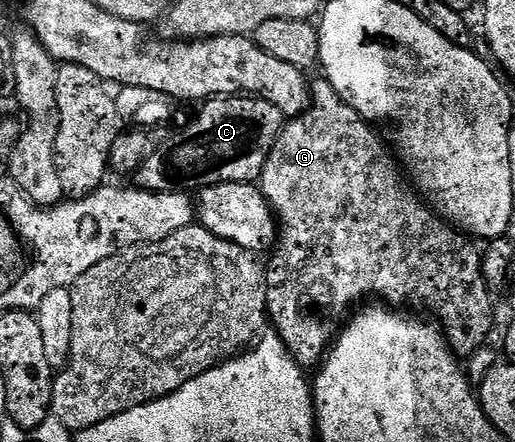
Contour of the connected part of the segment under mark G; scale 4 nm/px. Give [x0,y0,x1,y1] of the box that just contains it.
[257,78,493,370]

